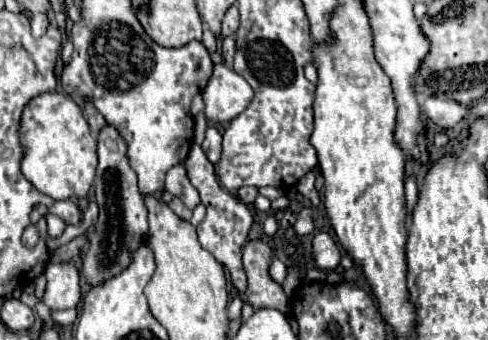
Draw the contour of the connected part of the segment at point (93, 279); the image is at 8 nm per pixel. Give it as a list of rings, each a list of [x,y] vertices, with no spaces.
[[[106,125],[98,135],[98,159],[94,191],[100,217],[94,223],[94,233],[90,233],[90,247],[84,253],[82,263],[82,275],[90,287],[98,287],[128,269],[132,253],[146,241],[148,235],[148,211],[142,195],[138,193],[136,173],[126,157],[126,143],[110,125]]]

